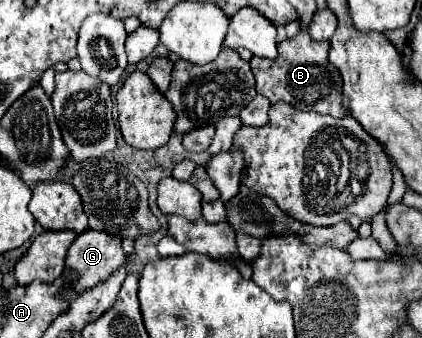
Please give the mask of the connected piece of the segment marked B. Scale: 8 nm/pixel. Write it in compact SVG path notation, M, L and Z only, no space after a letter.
M306 30L298 32L294 38L286 38L278 44L278 58L258 58L250 60L250 68L256 76L256 92L266 96L272 104L286 102L300 110L312 110L330 116L346 116L342 108L342 78L340 72L328 62L328 42L316 42Z

